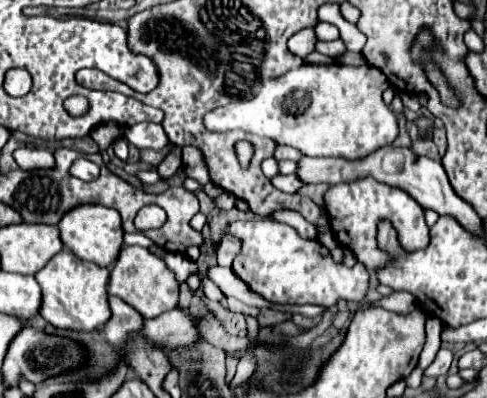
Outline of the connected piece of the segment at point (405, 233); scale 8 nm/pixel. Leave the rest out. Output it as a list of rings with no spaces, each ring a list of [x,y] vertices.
[[[365,178],[359,182],[349,184],[335,184],[325,194],[325,208],[329,214],[329,224],[335,234],[335,238],[341,242],[341,246],[351,248],[361,264],[365,264],[369,270],[375,270],[377,266],[385,264],[385,254],[377,248],[377,222],[381,218],[391,220],[393,228],[397,230],[399,242],[407,252],[421,250],[429,244],[429,228],[423,218],[423,208],[403,190],[379,184],[373,178]]]

